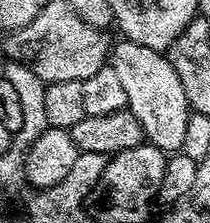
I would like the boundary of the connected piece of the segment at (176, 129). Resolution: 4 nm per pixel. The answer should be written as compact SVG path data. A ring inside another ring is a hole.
M124 38L118 41L111 48L111 66L127 93L128 111L139 118L148 143L166 154L180 153L183 138L187 135L191 109L187 94L183 94L183 86L179 83L179 74L175 74L175 66L171 66L165 52L156 52L151 50L151 46L139 46L139 42Z

